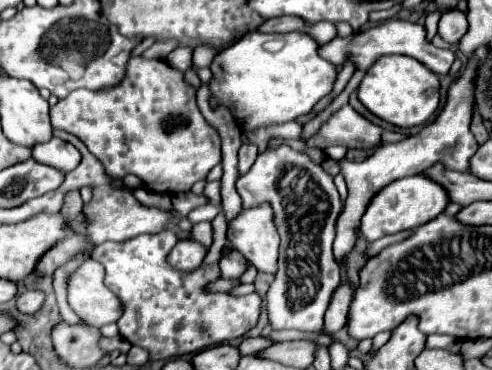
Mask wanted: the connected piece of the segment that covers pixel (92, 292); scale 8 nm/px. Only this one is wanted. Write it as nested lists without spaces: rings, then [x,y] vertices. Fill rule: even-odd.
[[[87,260],[68,279],[68,303],[92,327],[116,323],[124,311],[120,299],[105,286],[104,275],[100,263]]]

